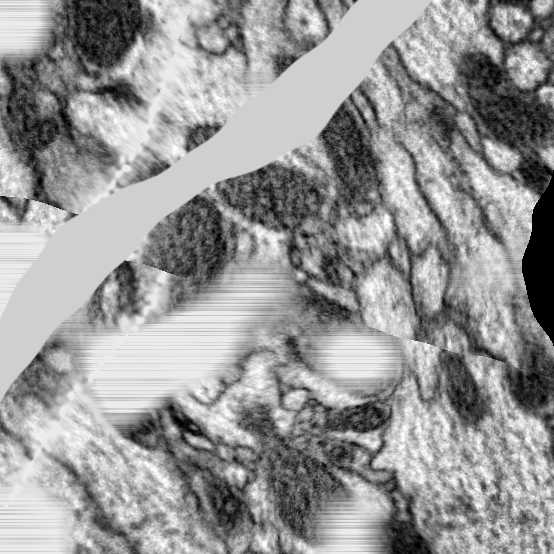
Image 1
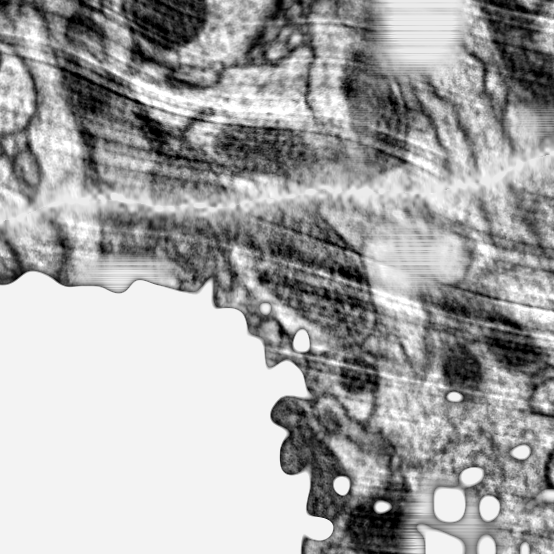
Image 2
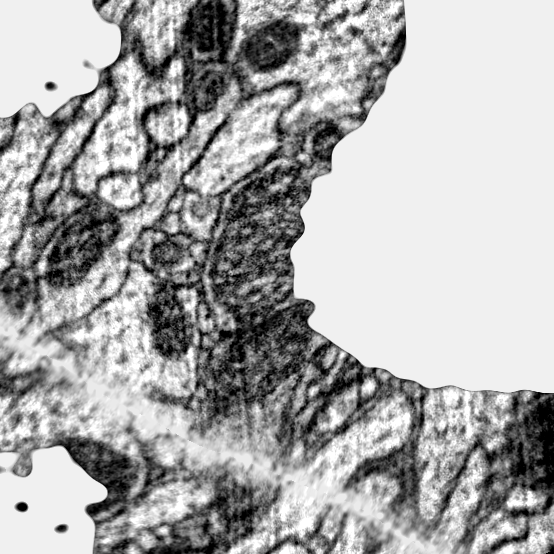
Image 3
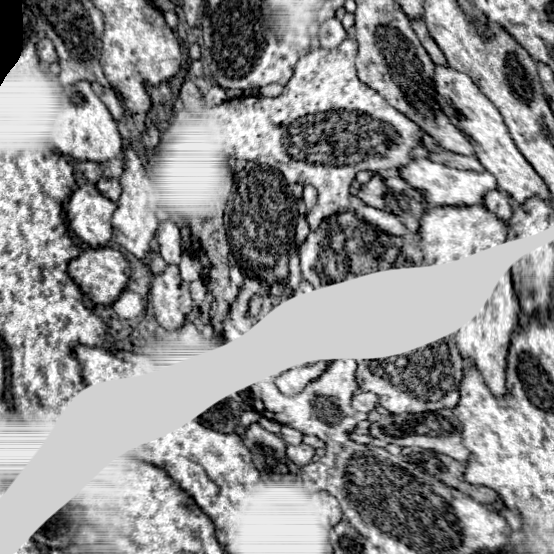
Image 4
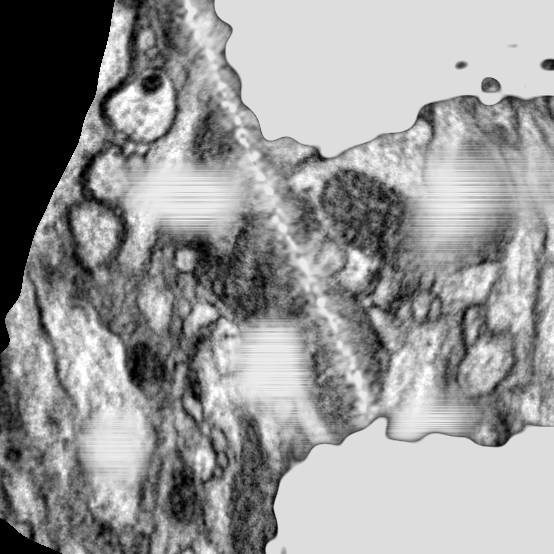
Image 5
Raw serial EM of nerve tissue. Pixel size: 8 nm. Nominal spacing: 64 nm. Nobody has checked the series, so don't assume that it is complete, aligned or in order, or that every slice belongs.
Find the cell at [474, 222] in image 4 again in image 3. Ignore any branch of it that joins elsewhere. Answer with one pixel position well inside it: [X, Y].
[242, 145]

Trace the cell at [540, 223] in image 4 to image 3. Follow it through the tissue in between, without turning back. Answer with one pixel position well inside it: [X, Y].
[165, 125]

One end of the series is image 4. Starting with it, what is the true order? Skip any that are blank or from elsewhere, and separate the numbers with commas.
4, 1, 5, 2, 3

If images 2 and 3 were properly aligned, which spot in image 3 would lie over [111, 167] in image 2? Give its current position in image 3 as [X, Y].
[266, 446]

